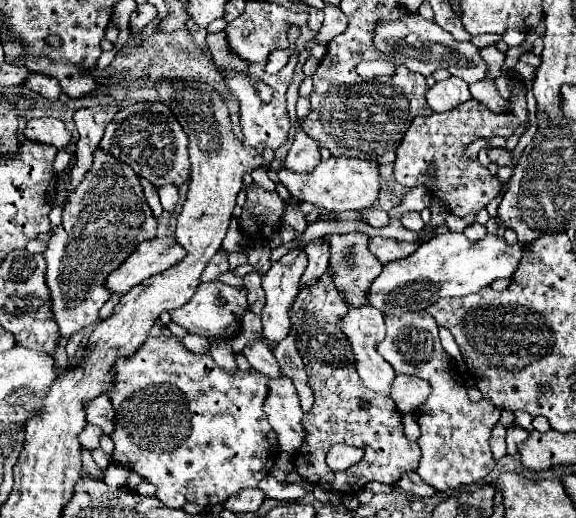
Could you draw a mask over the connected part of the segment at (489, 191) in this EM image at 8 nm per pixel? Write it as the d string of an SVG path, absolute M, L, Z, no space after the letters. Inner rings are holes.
M467 100L457 108L445 114L431 114L431 116L417 116L409 130L403 136L403 142L397 148L395 160L395 180L407 188L427 186L437 188L439 196L447 202L449 210L459 218L467 218L469 214L479 214L501 190L497 176L493 176L485 166L477 162L477 158L465 158L463 148L473 142L475 138L491 138L491 136L505 136L509 138L517 128L519 120L511 114L495 114L479 100ZM435 162L437 174L435 184L427 176L427 166Z

